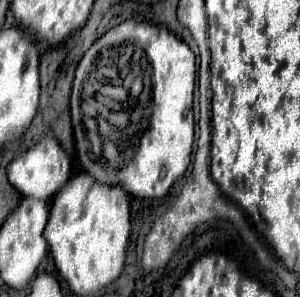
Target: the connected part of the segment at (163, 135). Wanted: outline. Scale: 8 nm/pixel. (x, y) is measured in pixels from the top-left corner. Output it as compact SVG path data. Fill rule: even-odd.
M125 21L125 23L117 25L115 29L111 29L109 33L105 33L83 55L83 59L79 61L79 65L75 69L75 79L73 79L71 117L73 117L73 131L75 131L75 147L77 147L79 165L87 173L91 173L95 179L99 179L101 183L109 183L109 185L119 183L119 185L123 185L125 191L129 191L129 193L133 193L137 197L145 197L145 199L161 199L161 197L165 197L169 187L173 185L173 181L185 173L185 169L189 167L189 161L191 161L193 129L195 129L195 121L193 121L193 85L195 85L195 55L187 47L187 43L177 39L165 25L147 25L147 23ZM93 135L101 135L103 143L107 143L111 147L111 151L105 153L103 147L101 147L99 153L93 153Z

